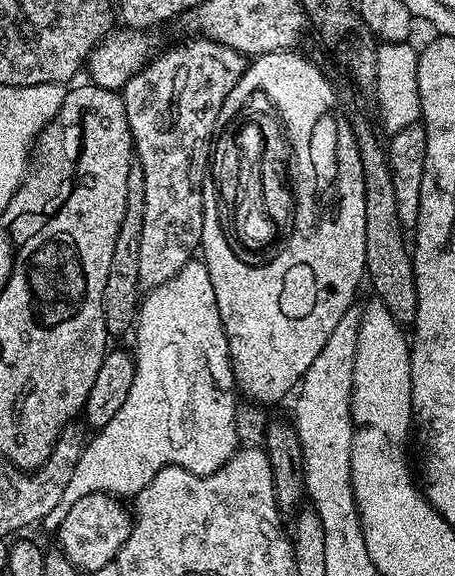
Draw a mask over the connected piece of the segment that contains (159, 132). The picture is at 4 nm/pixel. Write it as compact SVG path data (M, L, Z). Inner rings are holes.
M201 36L191 42L174 46L163 54L155 53L136 76L132 76L120 93L128 116L130 134L134 137L137 165L144 172L144 216L140 228L139 287L153 288L164 284L183 270L202 245L202 225L208 221L202 203L202 185L208 182L208 167L212 162L209 138L219 125L220 108L240 80L248 65L247 55L236 52L219 42Z

